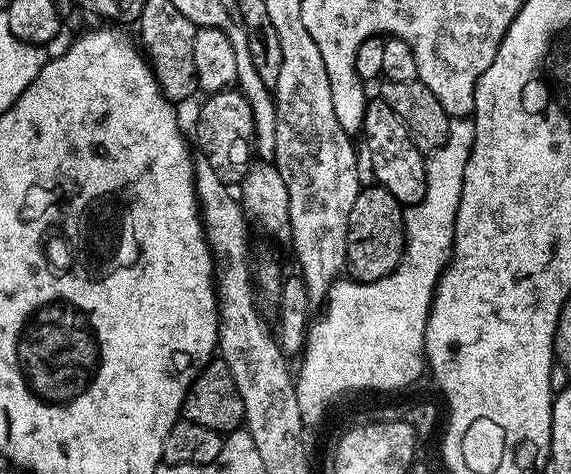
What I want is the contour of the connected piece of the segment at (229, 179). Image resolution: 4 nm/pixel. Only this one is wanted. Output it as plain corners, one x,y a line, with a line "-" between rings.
234,87
224,92
213,92
199,108
199,117
195,120
195,140
199,143
198,155
203,156
213,166
217,178
229,186
242,185
245,174
253,163
253,110
243,93

